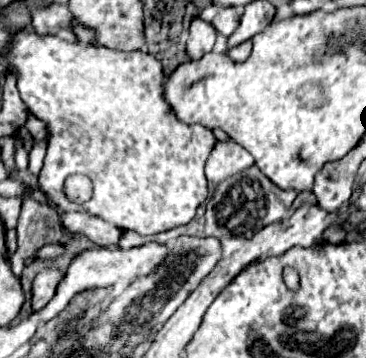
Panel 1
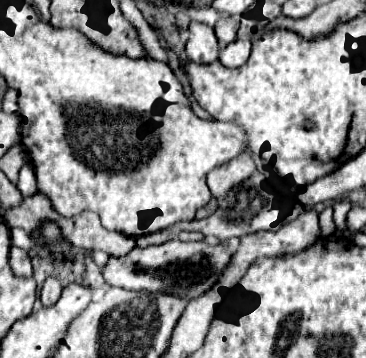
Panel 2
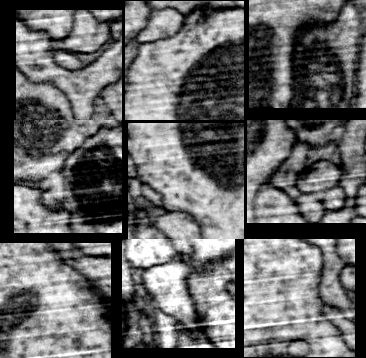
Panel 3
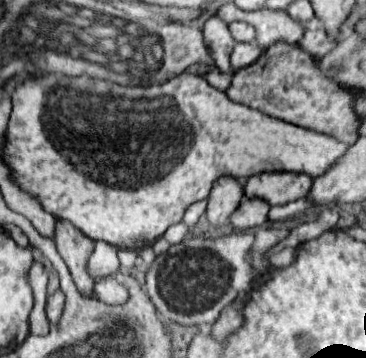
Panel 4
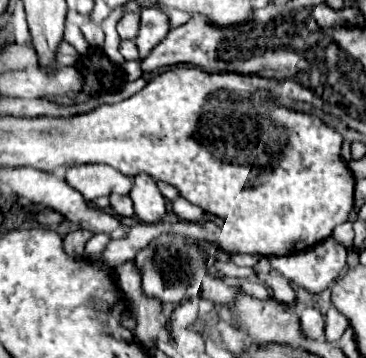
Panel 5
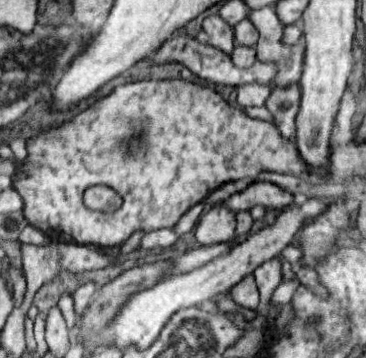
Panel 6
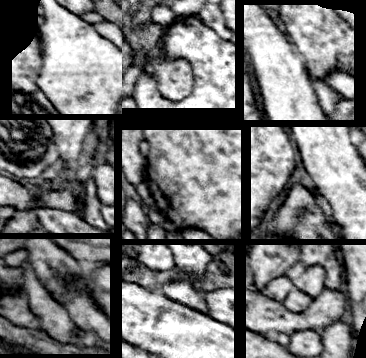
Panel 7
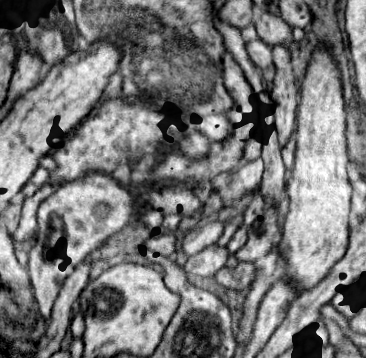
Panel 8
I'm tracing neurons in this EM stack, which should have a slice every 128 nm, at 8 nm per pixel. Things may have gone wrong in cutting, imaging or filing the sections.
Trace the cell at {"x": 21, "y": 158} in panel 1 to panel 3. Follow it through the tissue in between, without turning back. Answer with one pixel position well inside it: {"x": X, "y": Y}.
{"x": 166, "y": 23}

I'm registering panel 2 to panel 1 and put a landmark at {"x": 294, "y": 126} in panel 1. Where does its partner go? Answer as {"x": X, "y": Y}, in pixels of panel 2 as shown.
{"x": 299, "y": 123}

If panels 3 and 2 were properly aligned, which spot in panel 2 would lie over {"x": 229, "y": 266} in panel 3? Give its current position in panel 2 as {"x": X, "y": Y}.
{"x": 283, "y": 130}

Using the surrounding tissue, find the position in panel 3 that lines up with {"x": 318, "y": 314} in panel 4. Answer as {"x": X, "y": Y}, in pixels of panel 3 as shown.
{"x": 42, "y": 322}

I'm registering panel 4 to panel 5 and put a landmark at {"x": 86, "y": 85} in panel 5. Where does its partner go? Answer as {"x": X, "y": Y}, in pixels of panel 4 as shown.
{"x": 287, "y": 95}

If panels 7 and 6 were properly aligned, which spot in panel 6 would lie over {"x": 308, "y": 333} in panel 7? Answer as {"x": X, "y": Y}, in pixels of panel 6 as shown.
{"x": 283, "y": 11}

